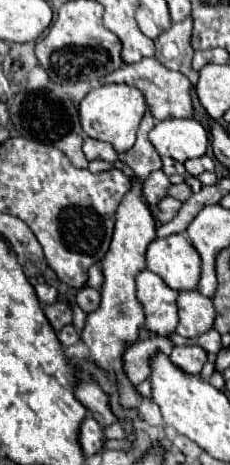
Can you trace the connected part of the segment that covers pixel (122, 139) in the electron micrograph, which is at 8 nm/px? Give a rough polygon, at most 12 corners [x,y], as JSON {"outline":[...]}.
{"outline":[[99,84],[79,104],[83,132],[133,148],[147,112],[127,84]]}

